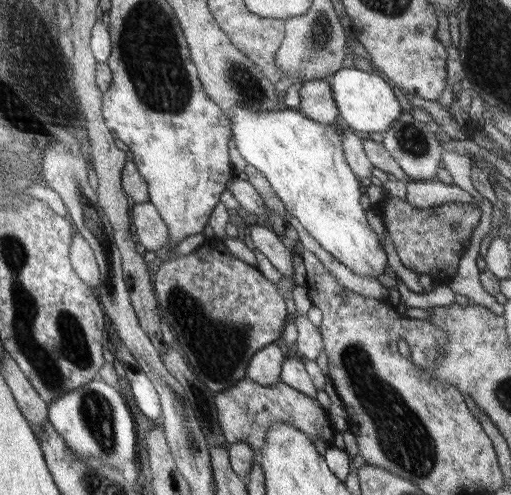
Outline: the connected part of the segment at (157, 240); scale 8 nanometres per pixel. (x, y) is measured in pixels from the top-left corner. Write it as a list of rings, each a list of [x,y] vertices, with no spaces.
[[[148,202],[132,207],[132,226],[140,246],[148,252],[158,250],[168,240],[168,228],[156,208]]]

